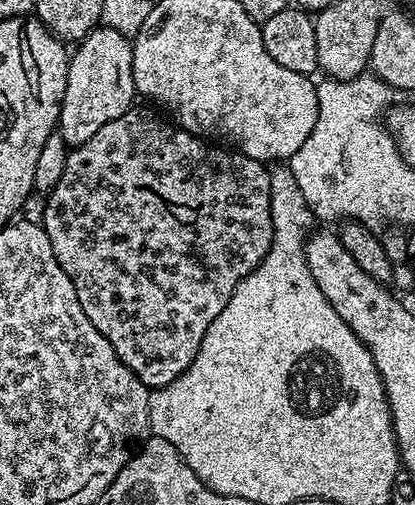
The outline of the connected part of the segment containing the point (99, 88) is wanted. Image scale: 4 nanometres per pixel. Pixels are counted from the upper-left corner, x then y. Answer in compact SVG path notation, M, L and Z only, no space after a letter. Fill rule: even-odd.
M96 27L74 46L67 62L67 82L65 83L65 99L61 103L61 115L57 132L65 139L68 147L74 147L81 143L89 143L105 123L125 115L127 109L132 108L137 94L133 83L133 51L132 42L121 31Z

